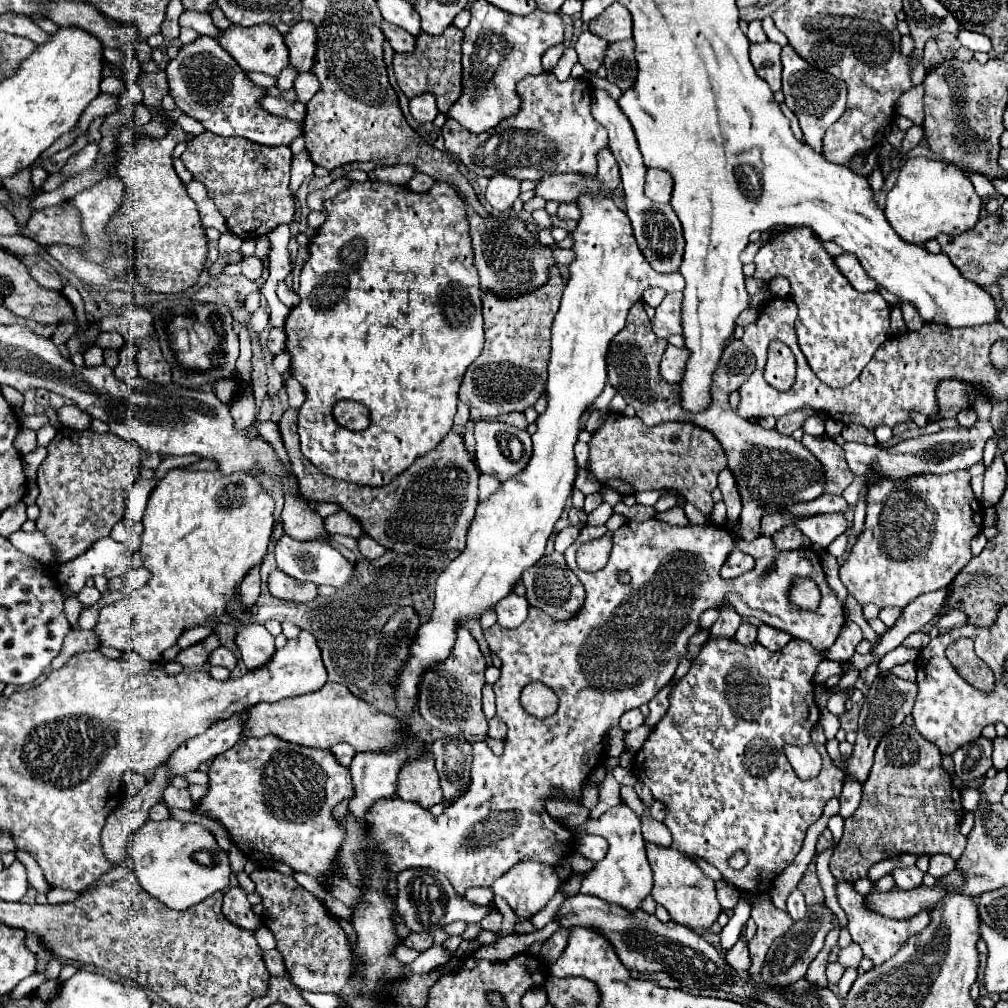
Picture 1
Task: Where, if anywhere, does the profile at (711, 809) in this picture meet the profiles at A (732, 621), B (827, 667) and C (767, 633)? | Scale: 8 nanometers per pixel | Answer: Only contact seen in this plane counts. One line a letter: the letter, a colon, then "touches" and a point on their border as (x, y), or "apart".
A: touches (722, 637)
B: touches (816, 668)
C: touches (773, 650)

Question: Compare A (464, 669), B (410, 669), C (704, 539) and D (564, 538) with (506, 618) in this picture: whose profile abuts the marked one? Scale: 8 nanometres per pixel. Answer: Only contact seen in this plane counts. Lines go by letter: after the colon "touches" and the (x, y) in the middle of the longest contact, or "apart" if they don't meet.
A: apart
B: touches (502, 599)
C: touches (518, 625)
D: apart

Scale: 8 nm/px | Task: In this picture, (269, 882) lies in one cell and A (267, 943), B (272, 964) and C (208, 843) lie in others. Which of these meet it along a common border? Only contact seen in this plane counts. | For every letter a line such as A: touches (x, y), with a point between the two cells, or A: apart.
A: touches (272, 933)
B: touches (283, 961)
C: apart

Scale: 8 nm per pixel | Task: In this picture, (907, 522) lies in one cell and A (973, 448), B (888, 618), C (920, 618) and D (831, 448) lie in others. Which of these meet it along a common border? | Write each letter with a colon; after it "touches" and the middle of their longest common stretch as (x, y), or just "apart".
A: touches (899, 481)
B: touches (891, 606)
C: touches (923, 594)
D: apart

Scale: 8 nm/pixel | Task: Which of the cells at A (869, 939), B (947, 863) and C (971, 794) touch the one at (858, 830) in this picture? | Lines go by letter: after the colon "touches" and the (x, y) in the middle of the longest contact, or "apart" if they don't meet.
A: touches (845, 879)
B: touches (944, 854)
C: touches (962, 802)

